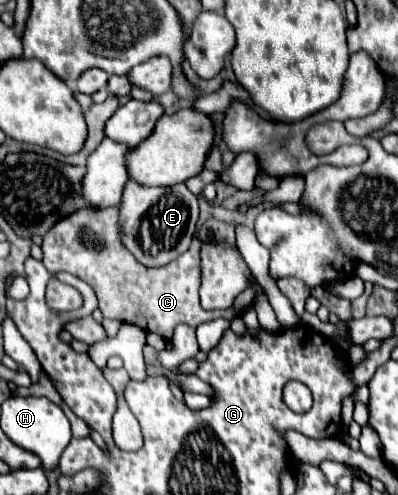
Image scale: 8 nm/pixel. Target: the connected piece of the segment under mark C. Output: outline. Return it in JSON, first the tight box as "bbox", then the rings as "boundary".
{"bbox":[42,207,216,339],"boundary":[[[118,207],[100,211],[82,209],[62,217],[46,231],[42,237],[42,263],[50,273],[66,271],[86,281],[96,291],[104,317],[134,323],[146,331],[154,331],[170,339],[178,323],[198,327],[216,315],[214,311],[204,311],[200,307],[200,247],[202,243],[194,237],[190,249],[182,253],[182,257],[164,267],[150,269],[138,263],[132,253],[126,253],[126,247],[122,245],[118,233]]]}

